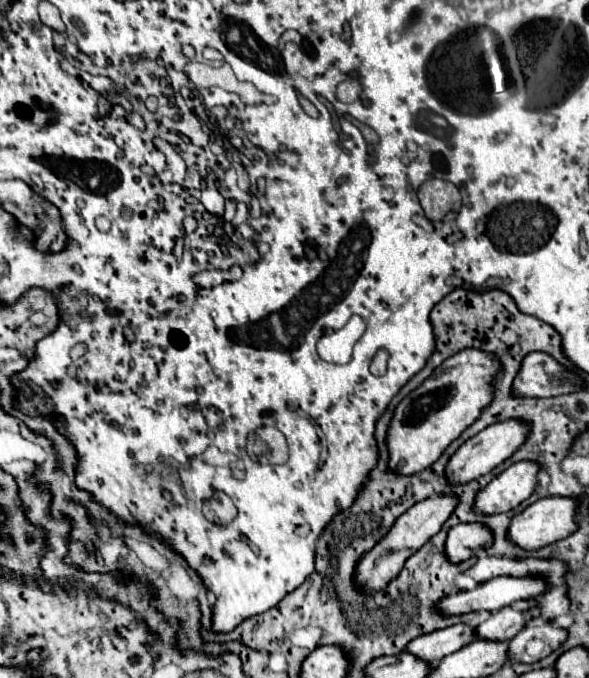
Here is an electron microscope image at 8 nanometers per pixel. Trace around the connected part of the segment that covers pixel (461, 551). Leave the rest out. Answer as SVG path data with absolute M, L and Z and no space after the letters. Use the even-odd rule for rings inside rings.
M481 522L457 524L449 530L445 552L451 562L463 562L479 552L479 548L489 548L493 544L493 532Z

